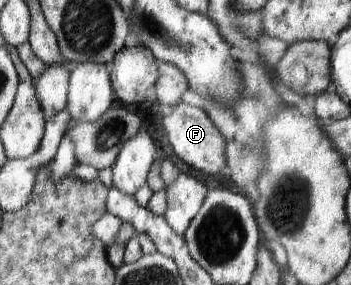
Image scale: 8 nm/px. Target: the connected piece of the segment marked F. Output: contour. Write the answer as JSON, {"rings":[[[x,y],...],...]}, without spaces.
{"rings":[[[181,101],[174,106],[170,115],[163,115],[163,125],[165,125],[165,133],[169,135],[171,147],[177,157],[187,165],[191,165],[193,169],[203,171],[207,175],[217,175],[221,173],[223,167],[228,165],[227,142],[224,134],[217,129],[216,124],[203,108]]]}

